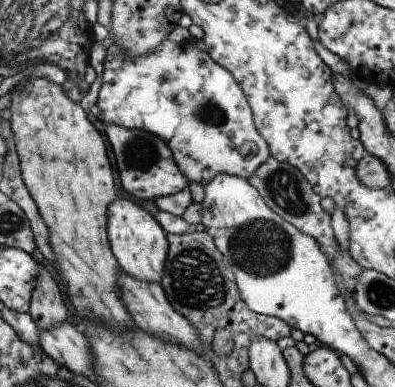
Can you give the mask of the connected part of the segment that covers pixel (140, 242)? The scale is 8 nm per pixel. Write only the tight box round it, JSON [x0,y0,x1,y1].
[108,197,170,283]

